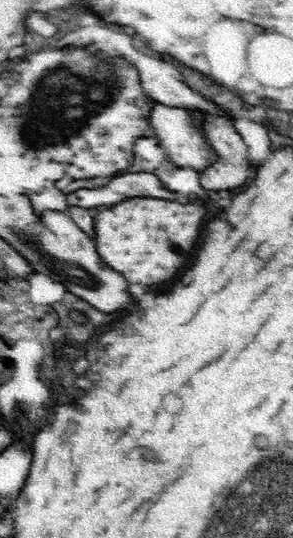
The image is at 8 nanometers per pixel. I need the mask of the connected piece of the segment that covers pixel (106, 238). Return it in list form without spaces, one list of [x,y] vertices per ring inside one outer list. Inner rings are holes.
[[[133,197],[99,210],[95,216],[95,244],[98,256],[126,280],[137,284],[161,284],[173,278],[173,270],[181,266],[185,250],[193,246],[193,234],[197,234],[197,222],[205,214],[203,202],[173,202],[153,197]]]

